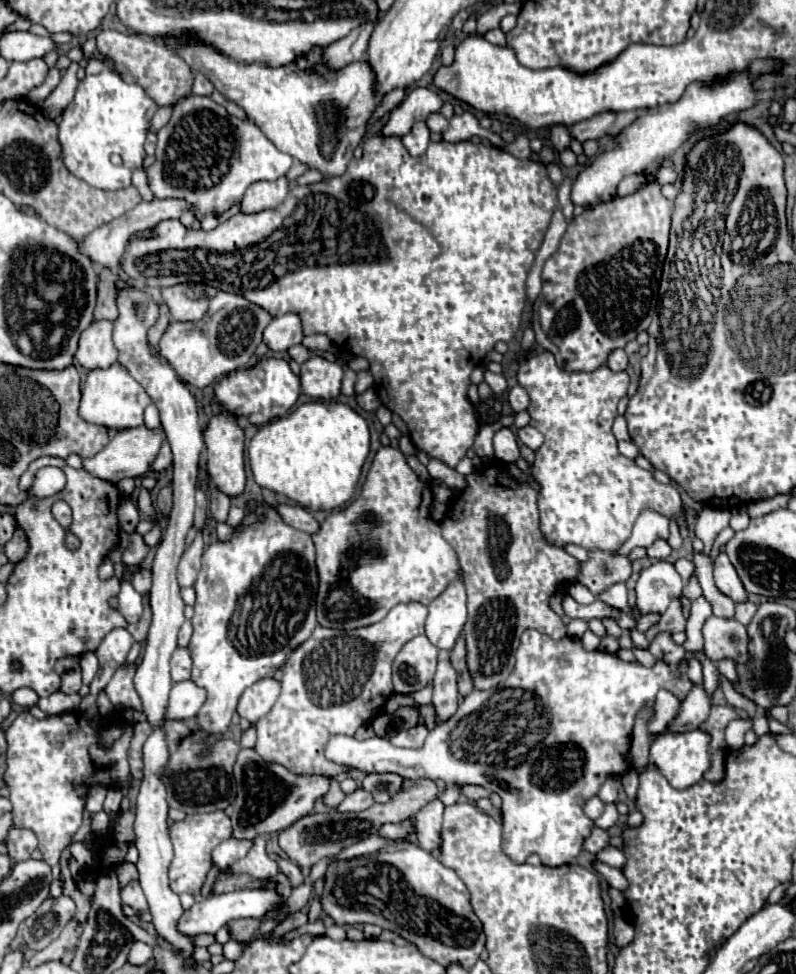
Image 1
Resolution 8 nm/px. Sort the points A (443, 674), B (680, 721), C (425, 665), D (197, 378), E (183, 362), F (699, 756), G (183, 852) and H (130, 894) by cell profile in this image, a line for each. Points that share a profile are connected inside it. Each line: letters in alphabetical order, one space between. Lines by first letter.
A
B
C
D E
F
G
H

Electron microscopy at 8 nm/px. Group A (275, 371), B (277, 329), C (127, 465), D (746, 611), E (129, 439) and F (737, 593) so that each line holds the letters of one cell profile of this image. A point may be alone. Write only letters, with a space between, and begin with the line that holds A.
A
B
C E
D
F

